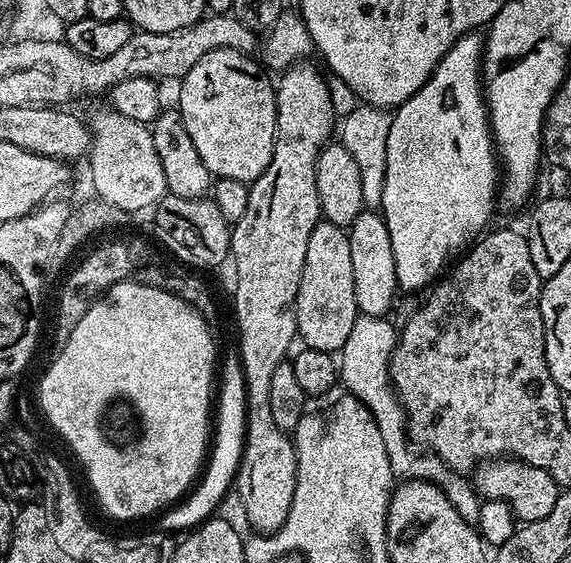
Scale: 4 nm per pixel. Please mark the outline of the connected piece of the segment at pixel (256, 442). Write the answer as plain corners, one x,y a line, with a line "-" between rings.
303,60
288,70
281,71
280,77
276,82
276,97
278,99
278,131
274,137
274,159
268,164
268,168
264,168
264,172
255,180
249,183
250,195
248,196
248,208
244,212
244,216
240,216
238,222
233,223
230,232
230,253
229,257
234,258
234,274
238,279
234,282
234,318
238,321
238,347
237,353
241,355
243,374
246,377
247,386
247,428
246,428
246,446
243,448
242,459
240,460
238,474
236,479
236,493
246,513
246,522
251,531
259,534
273,534
275,530
280,529
284,524
284,520
288,520
288,512
292,508
292,496
296,492
296,452
294,444
289,433
282,431
276,426
272,420
271,411
271,379
275,374
277,366
287,361
288,355
291,353
290,345
296,342
298,333
298,325
296,324
296,312
294,305
296,304
296,292
300,288
300,276
304,272
304,255
308,252
308,236
312,236
312,228
316,228
320,221
322,209
320,208
320,200
318,199
318,189
316,188
316,168
318,167
318,157
320,152
331,141
330,133
336,130
336,114
334,118
334,98
330,95
330,90
326,87
326,82
322,79
323,71
317,70
314,66
309,66
309,61

